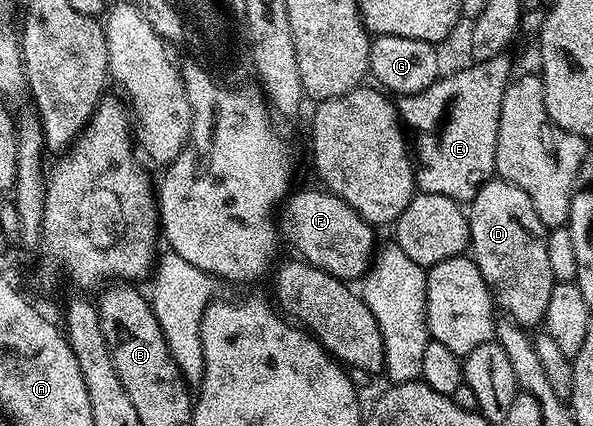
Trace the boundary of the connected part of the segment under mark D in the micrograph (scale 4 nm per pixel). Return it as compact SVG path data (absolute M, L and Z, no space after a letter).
M493 177L478 189L466 211L466 239L470 244L470 257L478 265L482 277L497 308L505 316L513 319L525 329L539 324L546 313L546 301L550 301L550 289L554 282L550 273L550 261L546 258L548 236L544 222L538 217L530 197L518 185L508 183L499 177Z

